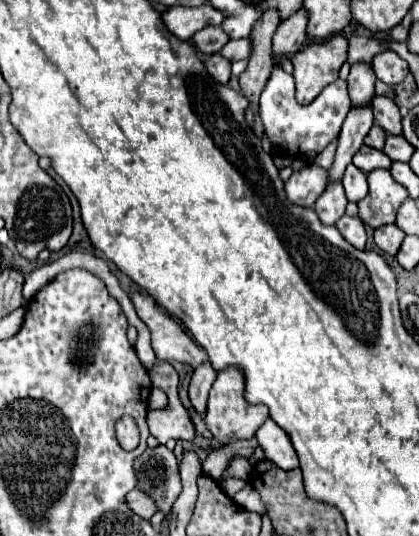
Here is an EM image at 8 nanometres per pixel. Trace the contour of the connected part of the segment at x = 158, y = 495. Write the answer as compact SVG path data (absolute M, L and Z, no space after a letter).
M165 446L147 448L145 454L135 460L135 474L139 478L137 488L155 500L159 512L169 516L173 502L181 492L175 454Z

